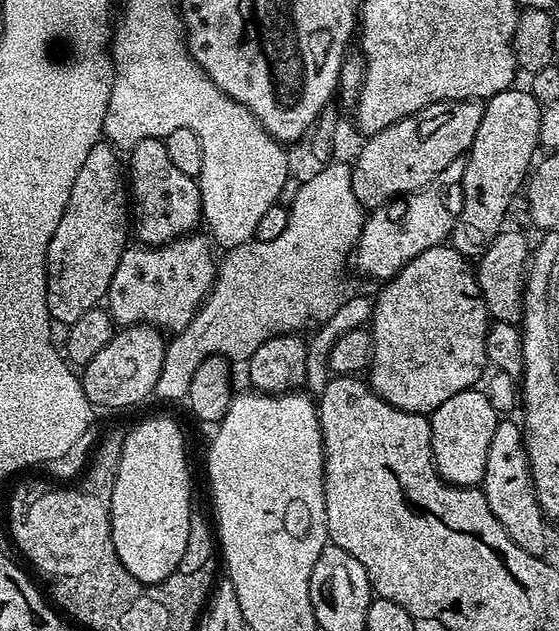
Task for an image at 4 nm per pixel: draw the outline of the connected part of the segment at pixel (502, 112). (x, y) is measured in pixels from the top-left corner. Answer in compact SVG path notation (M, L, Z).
M519 87L506 88L484 103L481 126L477 126L471 150L465 156L467 165L463 175L463 209L451 231L449 244L468 258L482 256L493 238L499 235L504 227L503 215L511 199L518 192L520 195L536 159L535 148L540 147L543 108L537 98L533 98L531 91Z

